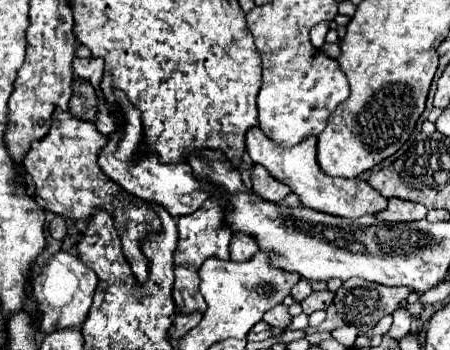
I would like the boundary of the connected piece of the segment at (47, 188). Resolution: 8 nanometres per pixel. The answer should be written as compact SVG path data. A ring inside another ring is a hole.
M55 108L53 126L49 134L31 144L23 158L23 168L29 174L31 184L35 186L39 204L49 212L61 214L65 218L87 220L93 208L105 208L115 218L115 228L121 236L123 254L129 260L137 282L145 282L149 276L149 262L141 252L141 242L153 228L161 228L161 220L143 200L127 196L127 192L123 192L123 188L109 180L105 172L99 168L97 154L105 142L107 136L103 136L95 128L95 124L77 120L61 108Z

